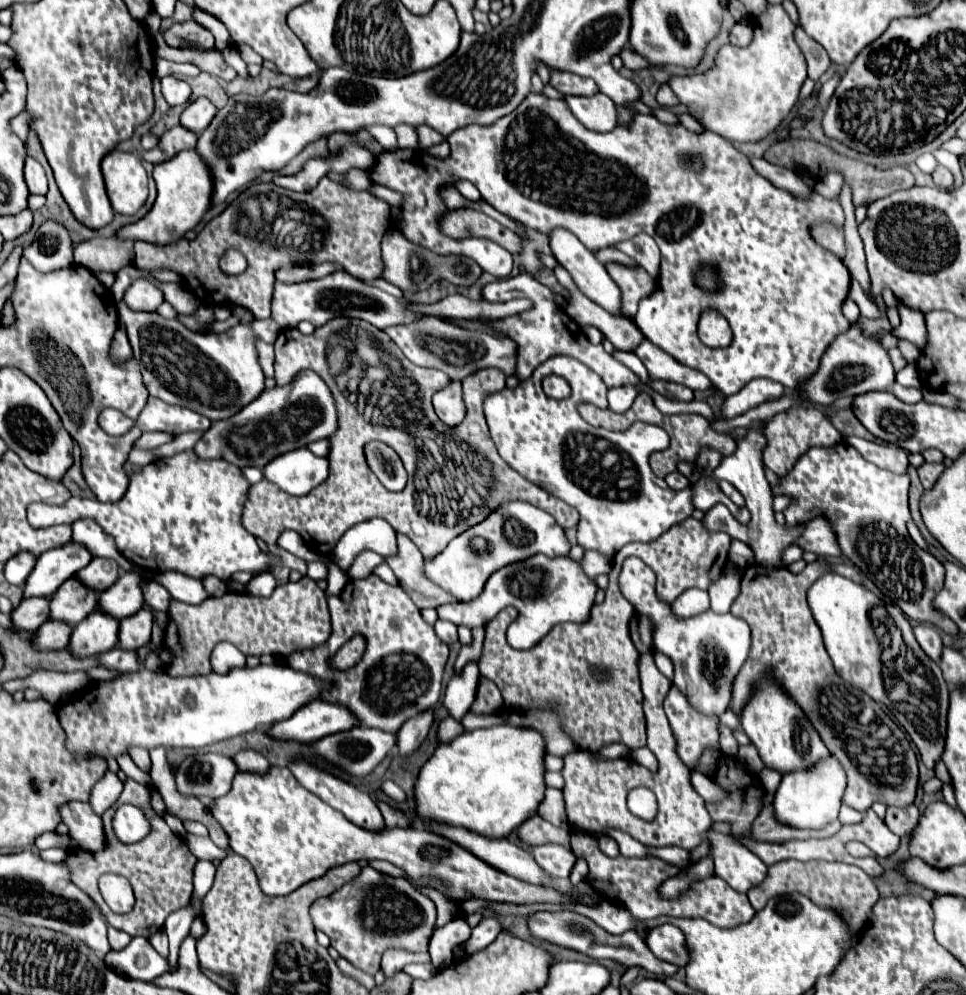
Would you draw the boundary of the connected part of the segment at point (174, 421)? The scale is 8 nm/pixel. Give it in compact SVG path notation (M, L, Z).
M149 397L143 413L137 419L137 427L147 431L165 431L165 433L187 433L187 431L205 431L211 421L191 409L167 405L157 397Z

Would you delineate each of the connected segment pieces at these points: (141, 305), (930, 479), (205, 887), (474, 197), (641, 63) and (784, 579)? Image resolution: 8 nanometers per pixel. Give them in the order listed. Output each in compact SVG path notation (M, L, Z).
M143 277L135 279L135 283L131 283L131 287L125 291L125 303L133 311L155 311L163 301L165 297L161 289Z
M923 463L917 471L919 471L919 479L921 479L921 485L925 487L925 491L929 491L935 481L939 479L939 475L943 473L945 465L943 463Z
M199 861L195 865L195 891L193 891L193 899L201 901L201 897L205 897L205 893L211 889L215 877L215 865L211 861Z
M459 181L459 183L457 183L457 191L459 191L465 199L469 199L469 201L479 201L479 199L481 199L477 187L475 187L473 183L469 183L469 181Z
M628 45L622 49L619 56L622 59L623 66L630 70L638 71L651 67L651 63L645 57L632 51Z
M823 559L809 563L803 573L793 575L787 569L767 571L763 567L753 565L745 571L743 583L741 583L741 595L731 605L731 613L745 619L751 627L751 651L747 663L741 667L735 683L733 683L733 699L731 709L741 713L743 703L751 695L751 685L759 679L763 671L773 671L775 679L789 691L789 695L801 705L801 709L807 713L819 735L833 735L833 739L839 739L827 723L823 723L823 715L819 715L819 691L831 683L839 683L833 663L823 647L821 631L811 615L811 609L807 605L807 589L813 585L817 575L823 575L827 569L827 563Z

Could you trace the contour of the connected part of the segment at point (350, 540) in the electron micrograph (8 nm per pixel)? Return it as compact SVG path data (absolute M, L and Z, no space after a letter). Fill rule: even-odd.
M369 519L349 529L336 544L332 557L341 569L348 570L355 557L366 549L385 557L397 553L395 529L385 519Z

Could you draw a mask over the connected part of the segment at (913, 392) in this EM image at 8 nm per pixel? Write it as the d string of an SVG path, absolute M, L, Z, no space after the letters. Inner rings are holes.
M895 383L891 391L893 391L901 401L905 401L905 403L917 403L917 401L923 399L923 397L921 397L921 389L905 389L905 387L899 385L899 383Z

